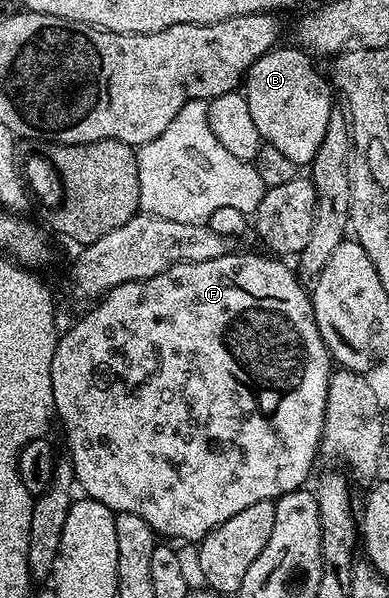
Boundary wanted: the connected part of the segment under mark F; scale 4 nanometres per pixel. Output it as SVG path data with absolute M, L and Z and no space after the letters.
M236 251L223 255L221 258L207 259L206 262L179 262L178 265L166 269L161 274L155 275L153 278L143 279L142 281L125 282L122 285L115 286L114 289L105 293L92 306L94 308L86 315L82 321L77 321L69 330L62 332L57 339L55 347L55 355L51 359L51 391L53 392L53 408L55 410L56 420L61 420L61 425L65 428L65 441L69 444L68 456L73 463L73 475L79 489L82 489L84 496L91 501L103 503L107 508L112 509L114 514L130 513L131 515L139 515L139 519L143 519L148 523L154 531L154 534L160 535L165 539L173 539L169 537L178 537L181 543L197 543L202 537L206 537L215 527L219 527L219 523L227 523L227 519L231 519L231 515L239 515L239 511L243 511L246 507L251 507L251 503L259 503L260 501L273 501L281 497L284 493L290 493L296 489L302 488L306 484L305 480L309 477L309 472L313 469L313 460L318 460L319 450L321 448L321 432L323 431L323 423L325 422L325 408L327 407L327 391L329 390L329 378L331 376L331 358L328 347L323 343L323 339L319 335L319 327L315 323L315 315L313 314L313 303L310 294L301 284L302 278L298 276L292 268L289 269L284 265L284 260L278 259L273 255L261 253L243 253Z

